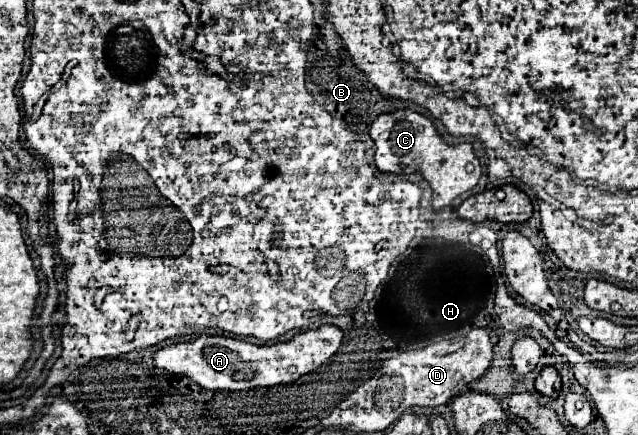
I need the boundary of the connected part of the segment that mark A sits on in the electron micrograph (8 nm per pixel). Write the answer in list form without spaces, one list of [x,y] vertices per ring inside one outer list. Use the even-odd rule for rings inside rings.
[[[321,326],[319,330],[309,330],[297,334],[289,342],[279,342],[271,346],[257,346],[239,338],[227,336],[199,336],[193,342],[171,344],[155,352],[155,366],[171,372],[183,374],[193,382],[209,390],[249,390],[249,388],[271,388],[279,384],[293,384],[301,376],[315,372],[333,354],[337,354],[343,340],[343,332],[337,326]]]

